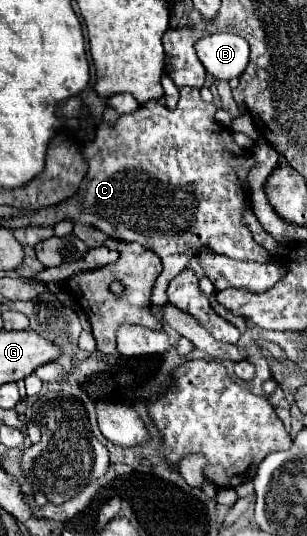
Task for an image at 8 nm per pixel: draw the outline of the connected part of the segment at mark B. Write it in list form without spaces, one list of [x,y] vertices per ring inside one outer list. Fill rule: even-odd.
[[[215,33],[195,43],[197,57],[215,79],[239,77],[249,61],[249,45],[237,33]]]

